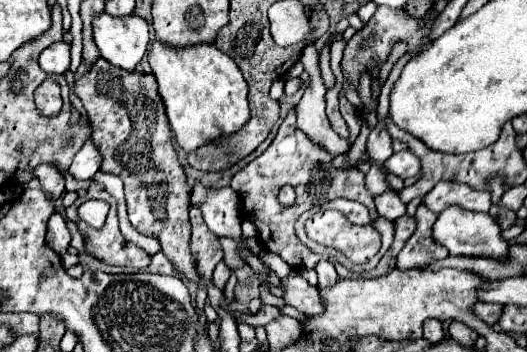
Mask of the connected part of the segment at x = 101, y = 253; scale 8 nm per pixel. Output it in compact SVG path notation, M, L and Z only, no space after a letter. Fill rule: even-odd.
M94 183L84 197L78 197L70 207L66 207L66 217L68 217L70 221L76 221L78 229L80 229L82 235L84 235L84 247L86 247L86 251L88 251L90 255L98 257L100 261L104 261L104 263L108 263L108 265L122 265L122 267L134 267L134 269L144 269L144 267L150 263L150 255L148 255L148 253L144 253L144 251L138 249L134 243L130 243L130 241L126 241L126 239L122 237L122 233L120 233L120 229L118 229L116 201L114 201L114 197L108 195L108 193L104 191L104 187L100 187L98 183ZM88 199L102 199L102 201L106 201L106 203L110 205L110 213L108 213L106 223L104 223L102 229L90 229L90 227L88 227L84 221L80 221L78 215L76 215L78 205L82 205L82 203L88 201Z

